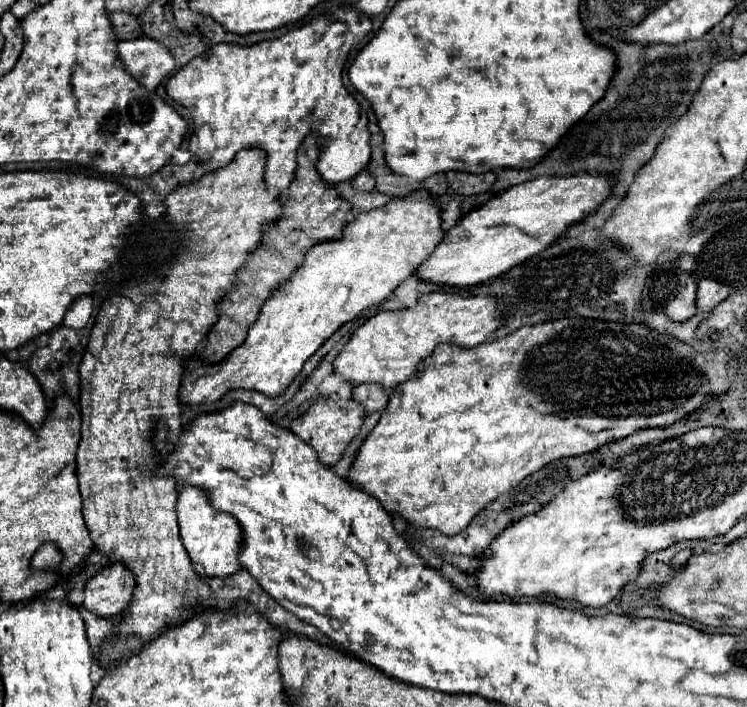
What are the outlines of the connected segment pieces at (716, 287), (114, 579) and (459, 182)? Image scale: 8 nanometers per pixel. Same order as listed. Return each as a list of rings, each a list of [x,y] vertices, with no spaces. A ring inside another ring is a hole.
[[[700,279],[698,281],[698,291],[696,291],[696,309],[700,313],[710,313],[728,295],[730,295],[730,287],[722,285],[718,281]]]
[[[108,565],[88,579],[82,607],[102,619],[118,615],[132,597],[134,577],[122,565]]]
[[[492,171],[480,173],[480,175],[474,175],[474,173],[454,173],[450,189],[454,193],[458,193],[458,195],[478,195],[478,193],[488,191],[494,185],[494,181],[496,181],[496,175]]]

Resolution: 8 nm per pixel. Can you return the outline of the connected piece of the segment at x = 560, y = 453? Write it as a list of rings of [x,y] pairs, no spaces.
[[[558,319],[554,323],[540,323],[538,327],[522,327],[502,339],[496,339],[492,343],[482,343],[474,349],[442,345],[438,347],[434,357],[424,359],[418,365],[416,369],[418,373],[414,373],[408,381],[392,389],[386,411],[382,413],[378,425],[364,439],[362,447],[358,449],[352,461],[348,481],[360,491],[374,495],[390,515],[400,515],[408,525],[416,525],[424,529],[438,529],[444,535],[456,535],[462,529],[466,529],[466,525],[474,519],[478,511],[486,507],[488,501],[494,501],[498,495],[506,493],[508,489],[518,485],[524,477],[532,475],[534,471],[548,465],[550,461],[594,451],[600,445],[622,439],[642,427],[668,427],[670,423],[682,419],[686,413],[692,413],[694,409],[698,409],[698,405],[710,399],[710,395],[720,397],[730,387],[730,379],[726,375],[728,361],[730,357],[722,351],[700,355],[700,353],[694,353],[690,345],[672,341],[664,335],[656,335],[644,325],[620,325],[620,323],[594,321],[594,319]]]

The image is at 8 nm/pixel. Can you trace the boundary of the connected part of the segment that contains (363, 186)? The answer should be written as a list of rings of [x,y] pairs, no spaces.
[[[362,171],[360,175],[354,177],[352,187],[354,187],[356,191],[372,191],[372,189],[374,189],[374,179],[372,179],[366,171]]]

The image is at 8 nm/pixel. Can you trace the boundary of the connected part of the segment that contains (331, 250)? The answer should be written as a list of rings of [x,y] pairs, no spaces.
[[[426,189],[392,199],[388,205],[358,215],[344,225],[340,239],[316,243],[292,277],[264,303],[260,317],[250,327],[244,345],[218,365],[186,361],[180,399],[182,403],[212,403],[228,389],[256,389],[264,395],[280,395],[302,369],[304,361],[346,321],[360,311],[378,305],[444,239],[440,205]]]

